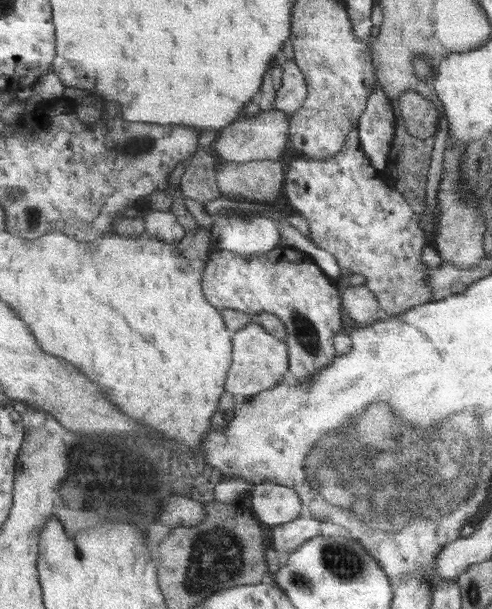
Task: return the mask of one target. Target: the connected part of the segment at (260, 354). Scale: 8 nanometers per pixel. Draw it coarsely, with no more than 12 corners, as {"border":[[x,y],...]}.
{"border":[[256,320],[233,333],[232,395],[286,381],[286,341]]}

